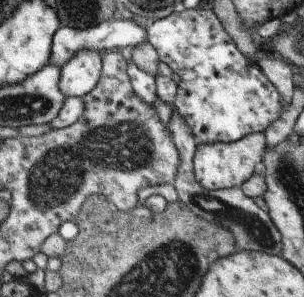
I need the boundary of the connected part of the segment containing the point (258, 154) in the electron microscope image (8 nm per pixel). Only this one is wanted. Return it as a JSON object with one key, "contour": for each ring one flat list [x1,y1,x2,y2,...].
{"contour":[[264,132,251,133,235,142,200,144,195,151,195,176,207,190,242,187,261,169,267,150,267,134]]}

